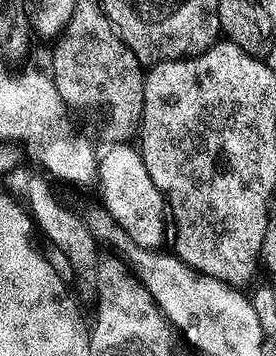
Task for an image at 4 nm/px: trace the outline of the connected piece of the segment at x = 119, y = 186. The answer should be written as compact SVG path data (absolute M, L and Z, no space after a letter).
M113 144L99 158L100 201L107 212L121 225L125 238L140 246L157 248L165 238L166 195L159 183L147 172L141 151L133 144Z

